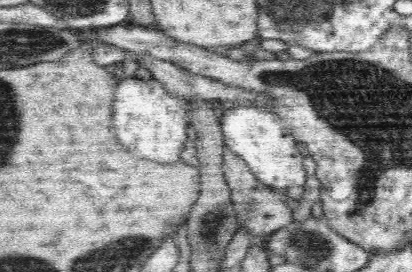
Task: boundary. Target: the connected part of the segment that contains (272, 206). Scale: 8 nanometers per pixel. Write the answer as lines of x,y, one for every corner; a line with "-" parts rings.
224,149
223,159
222,170
231,190
230,198
233,202
233,208
237,212
237,223
239,223
241,229
250,231
256,242
262,243
265,236
286,227
287,223
291,223
293,207
289,207
286,203
288,197
284,193
280,193
280,191
277,193
270,187
259,183
243,158
240,158
235,152

